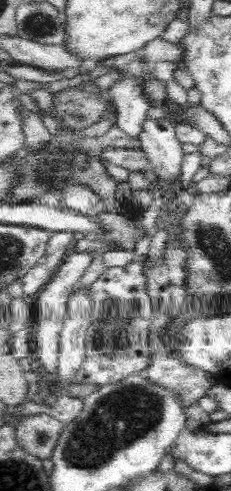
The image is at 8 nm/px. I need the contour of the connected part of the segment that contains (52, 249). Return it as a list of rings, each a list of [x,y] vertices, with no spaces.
[[[73,232],[51,233],[44,255],[21,277],[23,295],[28,301],[32,302],[34,294],[51,280],[57,267],[63,263],[64,253],[72,239]]]

